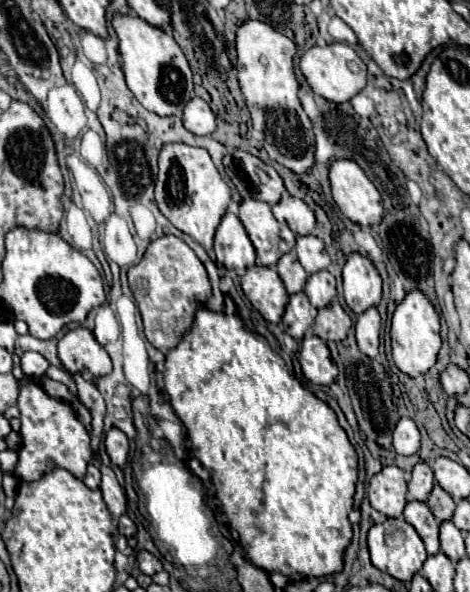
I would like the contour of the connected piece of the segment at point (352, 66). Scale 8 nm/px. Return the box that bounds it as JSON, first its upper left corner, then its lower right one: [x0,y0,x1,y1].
[299,43,367,103]

